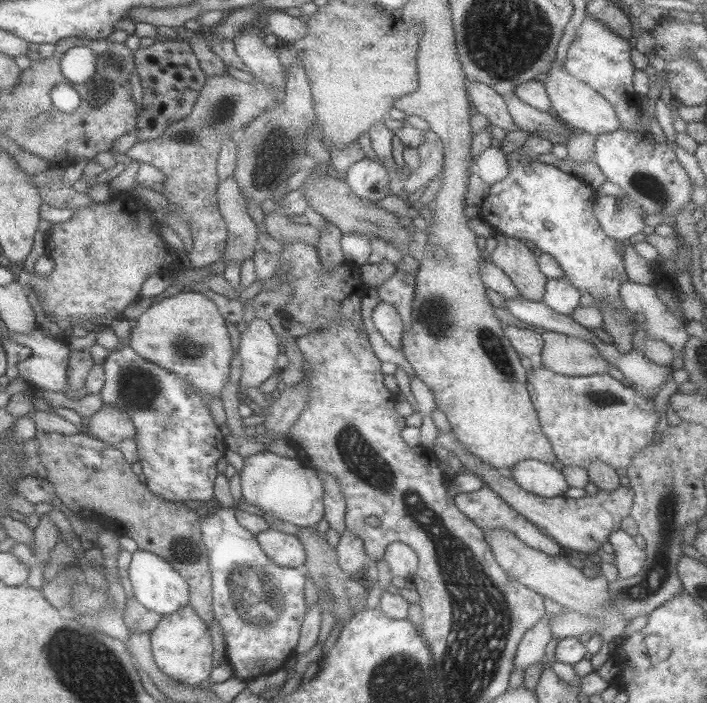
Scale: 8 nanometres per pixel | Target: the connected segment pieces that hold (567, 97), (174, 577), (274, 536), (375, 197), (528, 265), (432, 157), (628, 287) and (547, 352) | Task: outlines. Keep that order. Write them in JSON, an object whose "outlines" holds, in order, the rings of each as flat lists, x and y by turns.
{"outlines":[[[554,61,554,66,548,70,546,80,543,84,548,93,551,106,554,112,564,120,564,122,579,132,587,132,598,136,599,134,611,133,621,128,621,122,618,120,616,111,600,93,592,89,588,84,580,82,578,78,570,76,565,66,560,66]],[[136,550,133,552,129,564,129,578,133,586,133,594,138,602,158,614,172,614,189,604,189,586,187,580,162,557,158,557,148,550]],[[271,527,255,535,262,551,270,560,285,567,301,569,306,560,306,550,297,535,273,530]],[[369,158,352,164,346,172,345,181,360,198,376,202,391,194,386,167]],[[506,235,495,236,498,244,491,255,488,255,489,260,496,266,499,266,516,285,522,297,531,301,540,302,545,295,545,286,549,279,538,266,538,257,534,255,525,241,517,238,508,237]],[[430,129,426,133,425,143,417,148,420,164,413,170,413,174,404,180,407,193,426,186,441,174,444,166,444,148,442,139]],[[626,281,620,285,620,297,627,312,634,312,644,320,644,329,651,337,667,342,675,352,672,368,683,365,683,350,689,341,686,319,682,312,670,312,656,294,653,285]],[[546,330,542,336,545,342,541,352,543,365,555,373,584,376,609,372,609,362,584,338]]]}

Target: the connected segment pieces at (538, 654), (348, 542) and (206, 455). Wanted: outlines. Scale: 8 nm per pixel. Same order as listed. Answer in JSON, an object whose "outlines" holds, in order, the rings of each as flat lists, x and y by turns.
{"outlines":[[[547,614,528,632,523,633,524,638,521,638,515,652,514,669,530,668,533,664,538,664,545,658,546,647,553,637,549,629,550,619,550,615]],[[346,529,335,548,338,564,346,574,354,576,361,574,363,566,367,561,364,551,364,543,357,534]],[[130,345,110,351,101,365,105,381,100,398,104,405,112,405,114,409,130,415,130,421,136,427,134,441,138,445,139,462,148,481,146,487,152,494,170,502,183,503,187,500,206,502,214,498,215,481,219,474,217,464,220,458,225,457,227,445,225,437,197,390,173,372,142,358]]]}

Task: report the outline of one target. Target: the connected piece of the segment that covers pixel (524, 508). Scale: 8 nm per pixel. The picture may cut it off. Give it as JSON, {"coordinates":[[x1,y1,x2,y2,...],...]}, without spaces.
{"coordinates":[[440,430,435,445,442,446,450,453,454,453,462,463,463,471,474,473,482,479,484,486,492,489,499,498,512,507,512,510,525,516,538,528,551,538,554,538,562,547,572,549,574,553,585,553,597,555,601,545,610,542,609,534,620,529,620,523,626,516,631,516,634,490,620,486,616,490,598,490,598,495,585,495,581,498,565,497,558,495,552,498,534,495,526,490,520,489,518,484,507,475,506,472,498,470,474,456,468,448,464,447,452,432]]}

